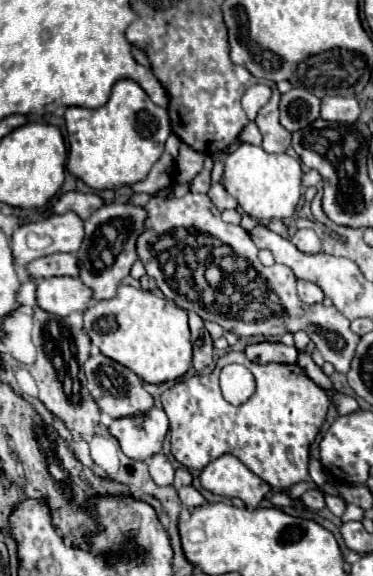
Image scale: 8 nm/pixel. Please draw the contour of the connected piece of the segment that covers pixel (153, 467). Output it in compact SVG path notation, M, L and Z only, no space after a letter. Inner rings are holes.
M156 453L154 457L150 457L148 467L150 467L150 475L152 475L156 485L160 485L160 487L172 485L174 467L172 467L172 463L168 461L168 457L164 453Z

